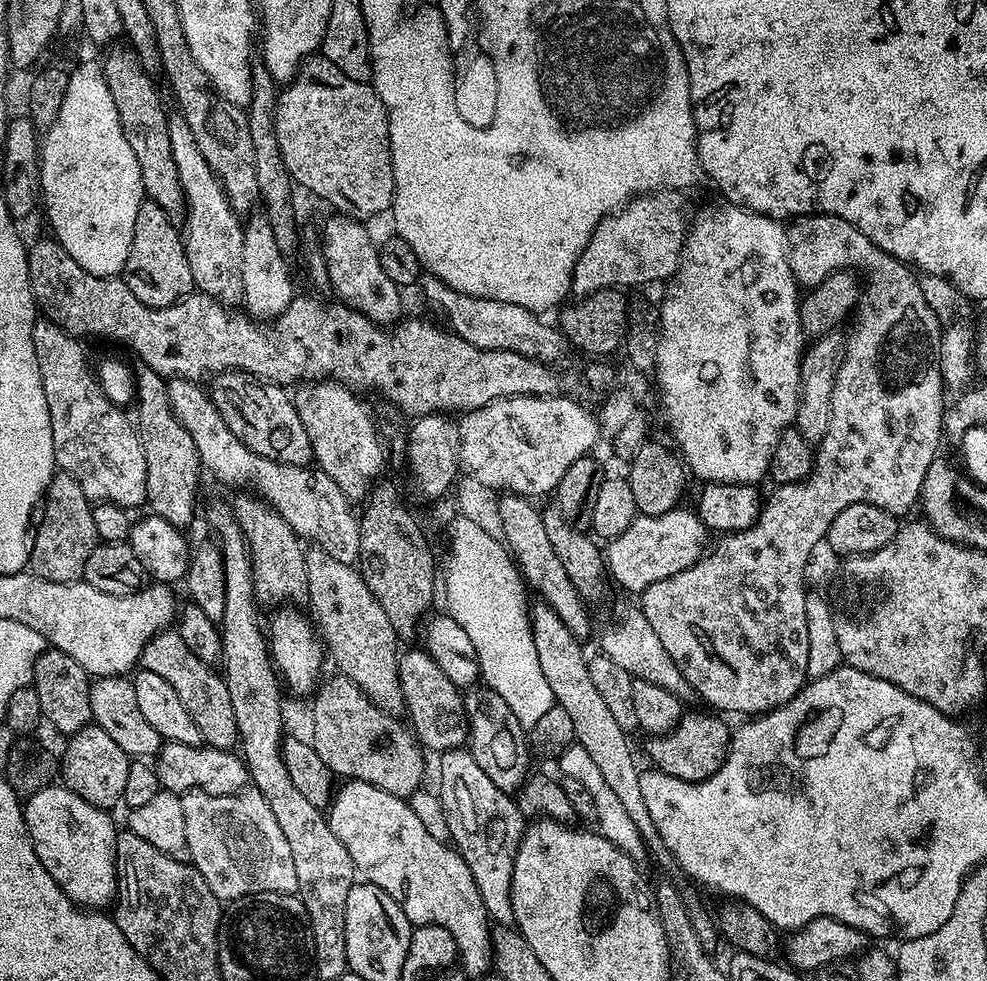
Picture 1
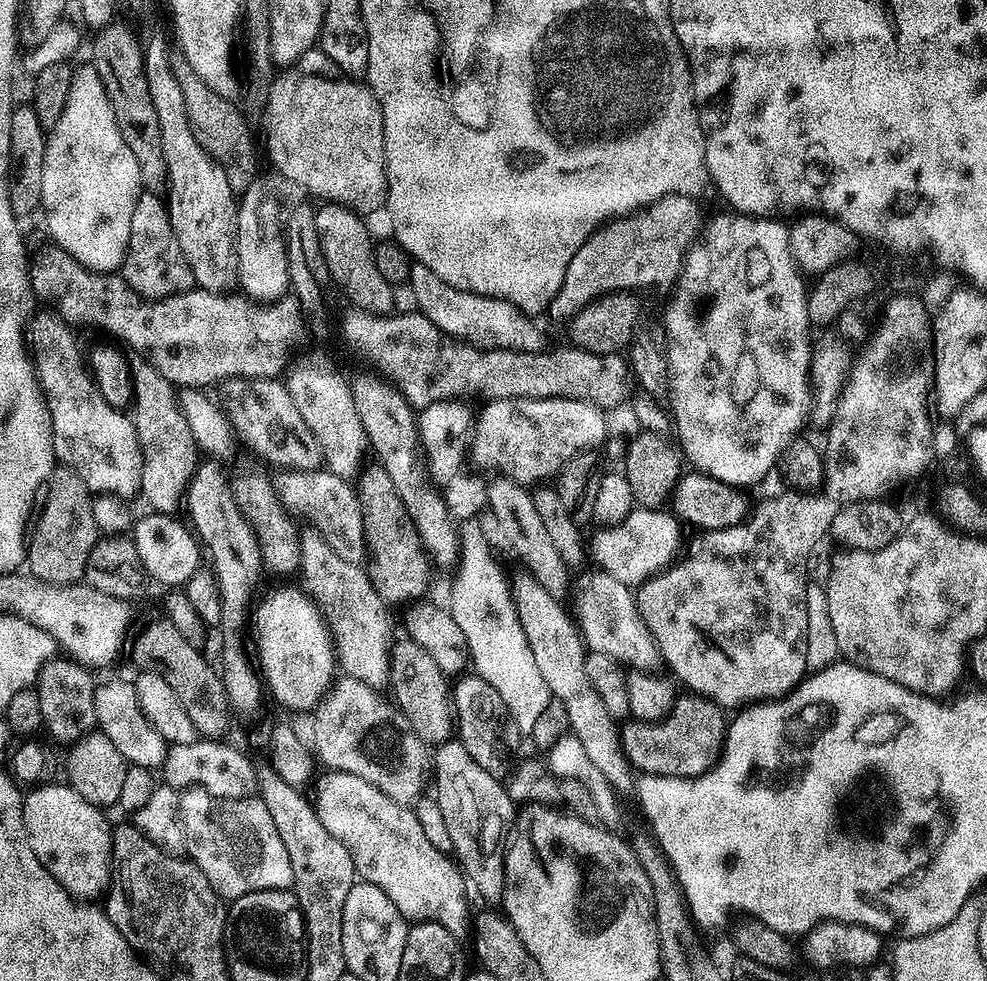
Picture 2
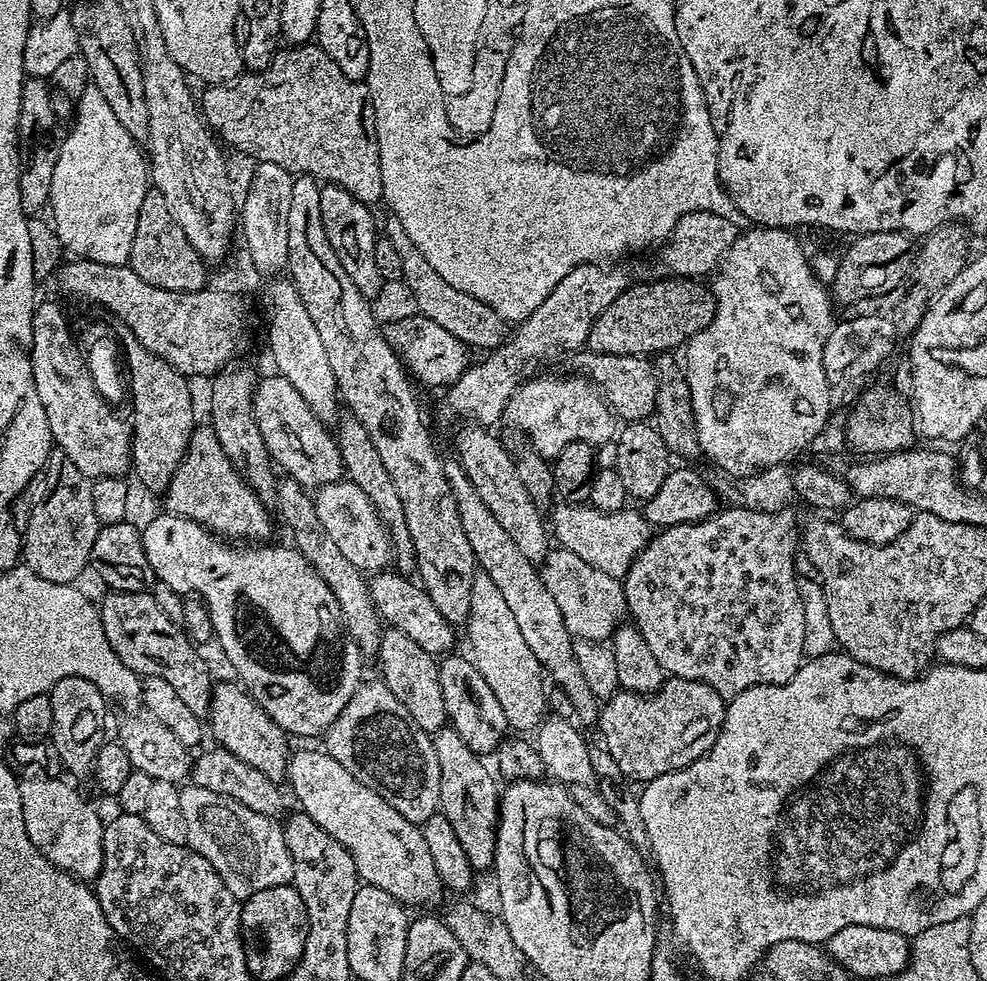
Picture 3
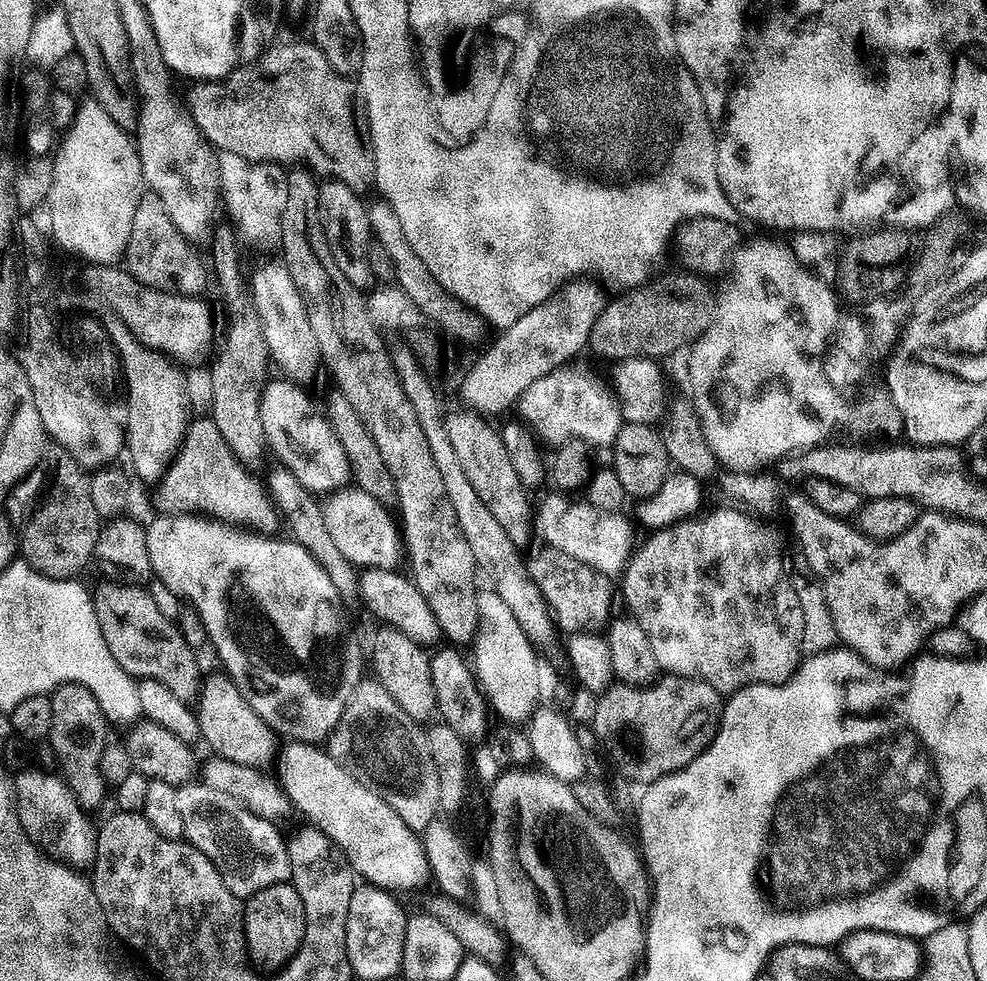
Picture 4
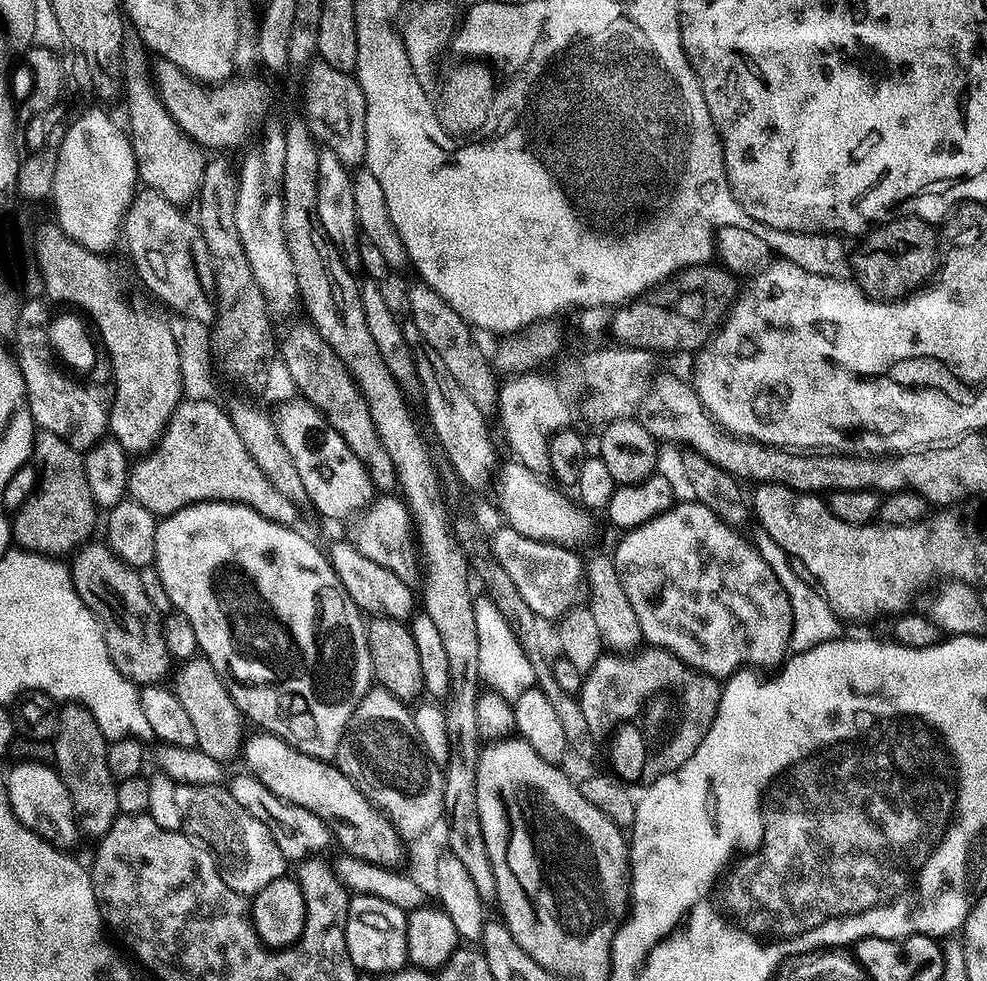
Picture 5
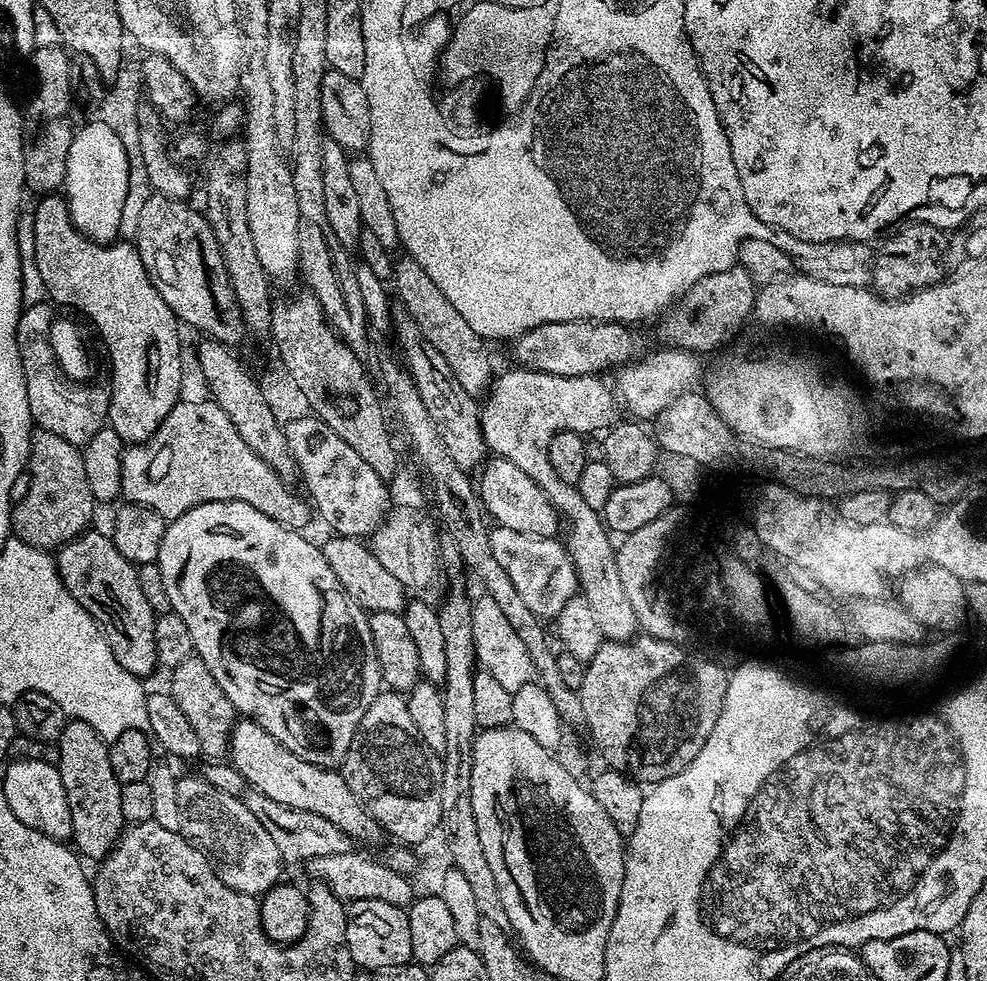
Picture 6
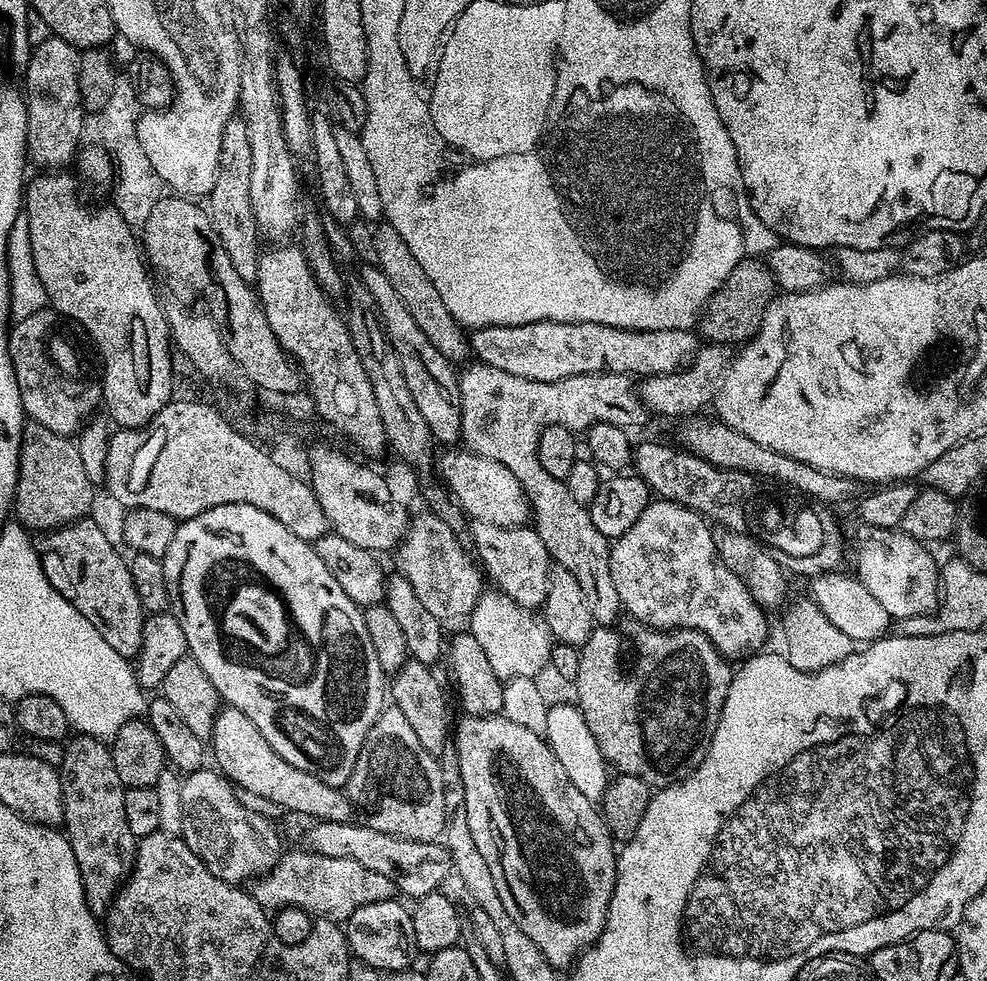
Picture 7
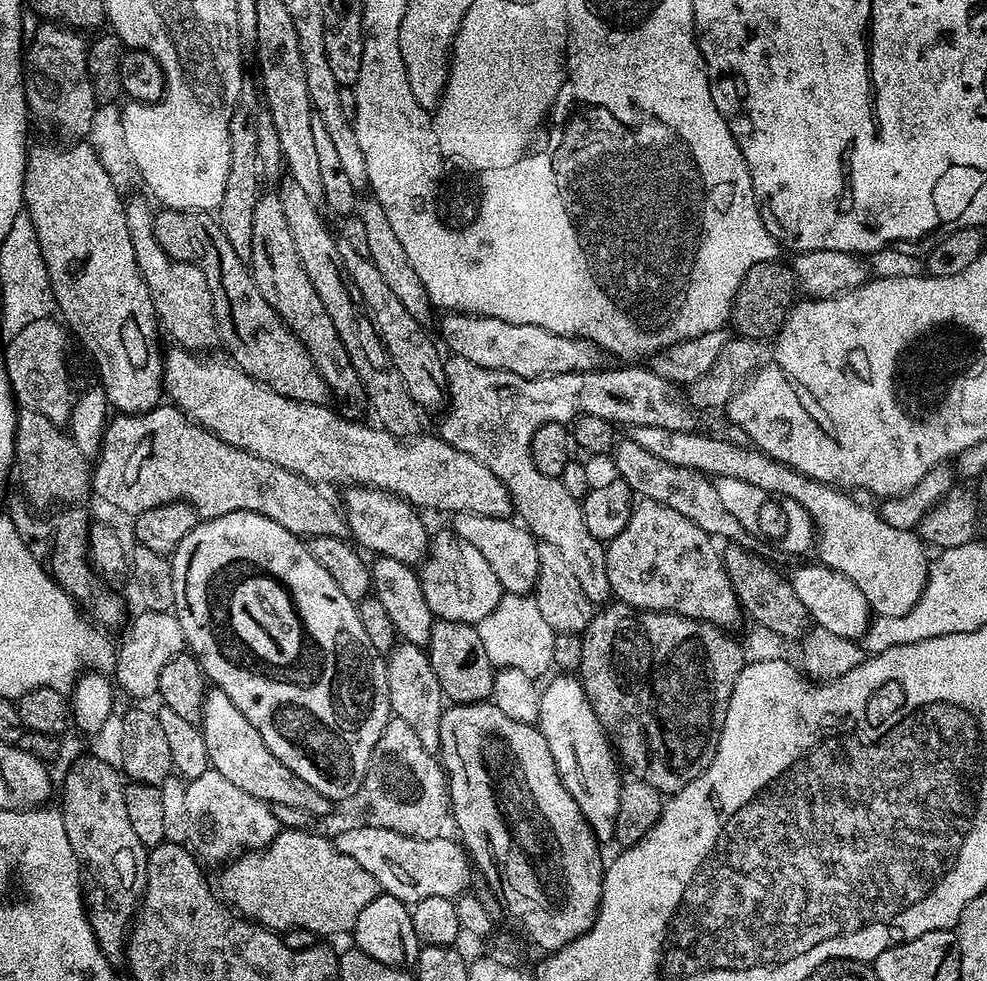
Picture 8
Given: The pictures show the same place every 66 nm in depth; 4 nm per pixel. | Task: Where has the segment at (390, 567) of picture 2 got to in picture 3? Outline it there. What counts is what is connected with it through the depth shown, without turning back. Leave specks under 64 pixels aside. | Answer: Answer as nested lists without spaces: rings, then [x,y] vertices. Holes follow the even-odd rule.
[[[344,414],[339,417],[338,429],[336,432],[337,443],[340,445],[340,457],[344,463],[347,479],[357,484],[362,490],[362,494],[366,494],[366,498],[370,498],[374,510],[382,518],[382,522],[387,524],[388,534],[392,537],[395,567],[404,574],[415,573],[414,542],[410,538],[410,530],[406,526],[402,498],[398,498],[398,490],[394,487],[394,482],[390,482],[390,474],[386,471],[386,465],[383,464],[374,442],[370,442],[370,434],[366,434],[366,426],[362,426],[362,422],[358,422],[356,416]]]

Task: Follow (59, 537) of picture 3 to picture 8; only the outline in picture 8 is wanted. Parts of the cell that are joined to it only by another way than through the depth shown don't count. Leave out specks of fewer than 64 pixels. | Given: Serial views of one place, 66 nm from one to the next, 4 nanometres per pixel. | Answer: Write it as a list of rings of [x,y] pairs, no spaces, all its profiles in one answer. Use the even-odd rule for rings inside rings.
[[[26,408],[17,411],[14,446],[14,468],[17,473],[20,471],[23,495],[29,505],[37,509],[51,509],[53,506],[80,506],[85,503],[84,499],[92,492],[90,460],[82,450],[78,450],[71,435],[61,425],[50,422],[50,418],[38,414],[38,410]]]

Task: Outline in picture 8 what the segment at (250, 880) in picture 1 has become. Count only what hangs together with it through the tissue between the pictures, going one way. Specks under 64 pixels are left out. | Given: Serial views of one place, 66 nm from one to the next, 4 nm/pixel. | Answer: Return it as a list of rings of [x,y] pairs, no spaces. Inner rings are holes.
[[[215,770],[198,774],[198,778],[185,783],[184,789],[188,823],[187,843],[201,861],[228,862],[249,850],[262,850],[282,831],[269,805],[246,794],[246,790],[238,790],[234,782],[230,782]]]

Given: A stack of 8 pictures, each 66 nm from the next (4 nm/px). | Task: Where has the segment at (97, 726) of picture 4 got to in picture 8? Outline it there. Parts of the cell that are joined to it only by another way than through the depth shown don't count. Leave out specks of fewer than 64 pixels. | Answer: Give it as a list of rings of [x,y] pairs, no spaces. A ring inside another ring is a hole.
[[[88,756],[81,764],[74,765],[64,778],[62,811],[66,838],[70,838],[70,850],[74,850],[76,859],[82,865],[84,913],[90,922],[90,930],[94,930],[94,938],[105,956],[116,958],[119,952],[121,955],[125,951],[130,925],[144,898],[149,849],[145,848],[142,842],[138,842],[138,834],[134,834],[130,827],[130,817],[126,814],[125,781],[117,765],[112,764],[107,764],[96,756]]]

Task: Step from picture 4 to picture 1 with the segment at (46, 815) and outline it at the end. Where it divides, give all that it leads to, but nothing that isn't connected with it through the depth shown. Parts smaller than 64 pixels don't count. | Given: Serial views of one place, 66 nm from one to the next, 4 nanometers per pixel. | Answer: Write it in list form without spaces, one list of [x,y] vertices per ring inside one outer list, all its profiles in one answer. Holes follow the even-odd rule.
[[[63,786],[38,790],[27,797],[23,809],[28,837],[50,878],[54,878],[54,882],[58,882],[64,893],[81,908],[107,909],[107,904],[109,907],[115,901],[118,891],[118,827],[108,817],[111,815]]]

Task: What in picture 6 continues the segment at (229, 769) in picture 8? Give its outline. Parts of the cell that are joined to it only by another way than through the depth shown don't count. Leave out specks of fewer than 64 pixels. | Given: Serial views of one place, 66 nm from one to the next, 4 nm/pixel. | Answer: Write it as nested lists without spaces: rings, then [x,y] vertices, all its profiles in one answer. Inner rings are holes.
[[[247,718],[237,719],[232,727],[232,739],[228,742],[230,764],[245,779],[246,784],[255,791],[266,794],[266,798],[274,798],[274,802],[282,802],[282,806],[294,810],[306,810],[310,814],[318,814],[318,818],[326,818],[326,822],[334,822],[342,834],[360,844],[376,844],[382,837],[380,823],[364,809],[360,799],[346,786],[343,775],[339,771],[314,766],[286,750],[262,726]]]

